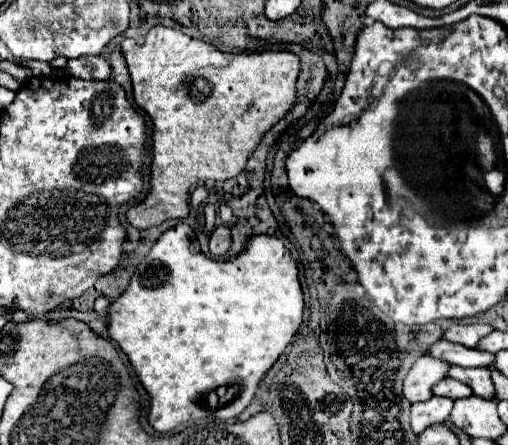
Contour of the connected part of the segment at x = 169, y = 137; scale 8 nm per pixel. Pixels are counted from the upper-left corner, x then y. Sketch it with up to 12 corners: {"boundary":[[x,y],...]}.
{"boundary":[[157,25],[121,41],[151,117],[135,229],[189,215],[295,103],[299,57]]}

